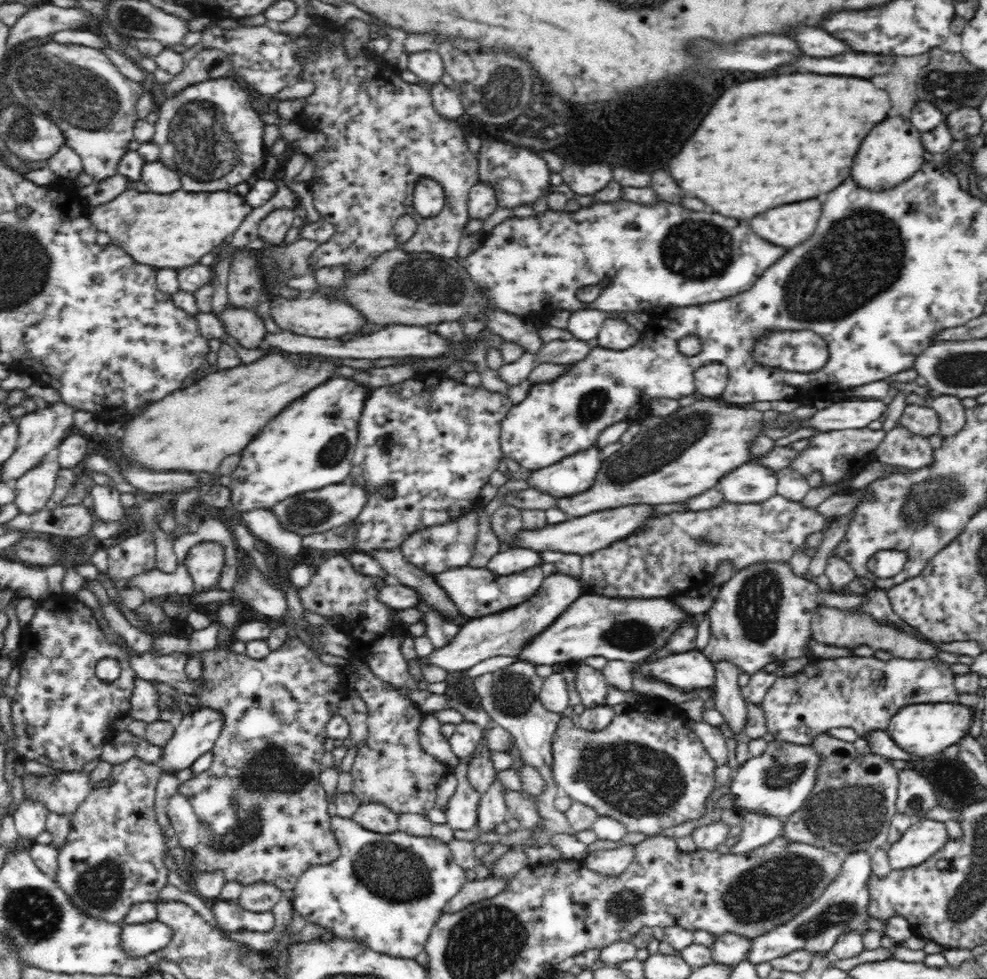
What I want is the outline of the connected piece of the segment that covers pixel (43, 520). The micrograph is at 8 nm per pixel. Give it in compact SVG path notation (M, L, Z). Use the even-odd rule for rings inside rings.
M67 505L49 510L34 511L32 514L18 513L6 522L12 529L30 531L34 535L84 540L91 535L94 514L84 505Z

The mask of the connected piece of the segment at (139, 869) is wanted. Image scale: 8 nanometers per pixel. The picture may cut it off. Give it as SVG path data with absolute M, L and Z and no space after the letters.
M135 756L114 765L111 776L113 784L93 788L77 806L76 812L71 814L68 838L57 849L58 868L54 879L65 890L76 909L89 917L115 925L123 922L132 905L160 900L158 895L168 884L169 870L162 859L168 855L165 837L155 815L155 790L162 776L161 768L158 764L144 762Z

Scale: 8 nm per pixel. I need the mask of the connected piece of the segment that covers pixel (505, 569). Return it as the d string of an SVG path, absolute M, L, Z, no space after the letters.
M503 547L494 555L485 567L497 576L505 576L517 571L529 570L530 567L542 565L540 554L528 547Z

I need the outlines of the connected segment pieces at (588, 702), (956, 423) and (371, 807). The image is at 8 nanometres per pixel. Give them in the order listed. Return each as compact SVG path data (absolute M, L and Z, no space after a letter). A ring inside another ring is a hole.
M581 661L576 662L576 665L576 689L582 698L580 709L596 708L596 706L608 706L606 700L609 699L609 693L611 689L609 684L606 682L603 671L590 667Z
M952 395L931 397L930 406L938 413L942 438L959 431L966 422L962 399Z
M381 802L361 803L357 806L353 819L366 830L378 834L392 834L399 830L398 814Z

